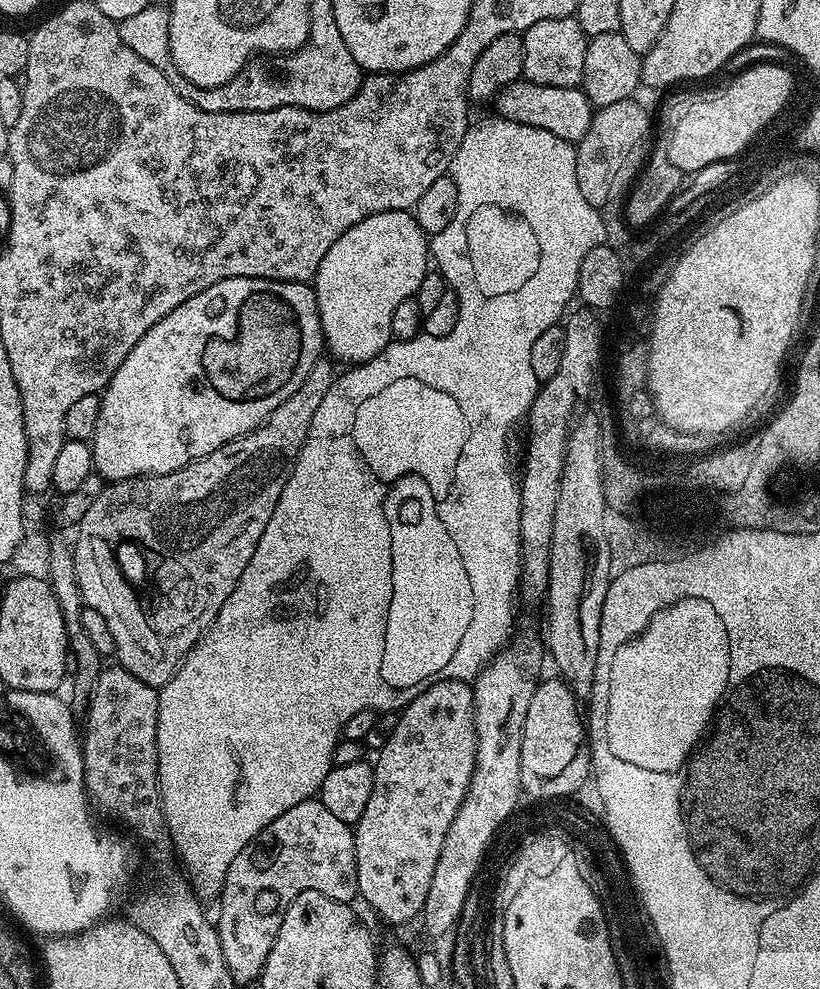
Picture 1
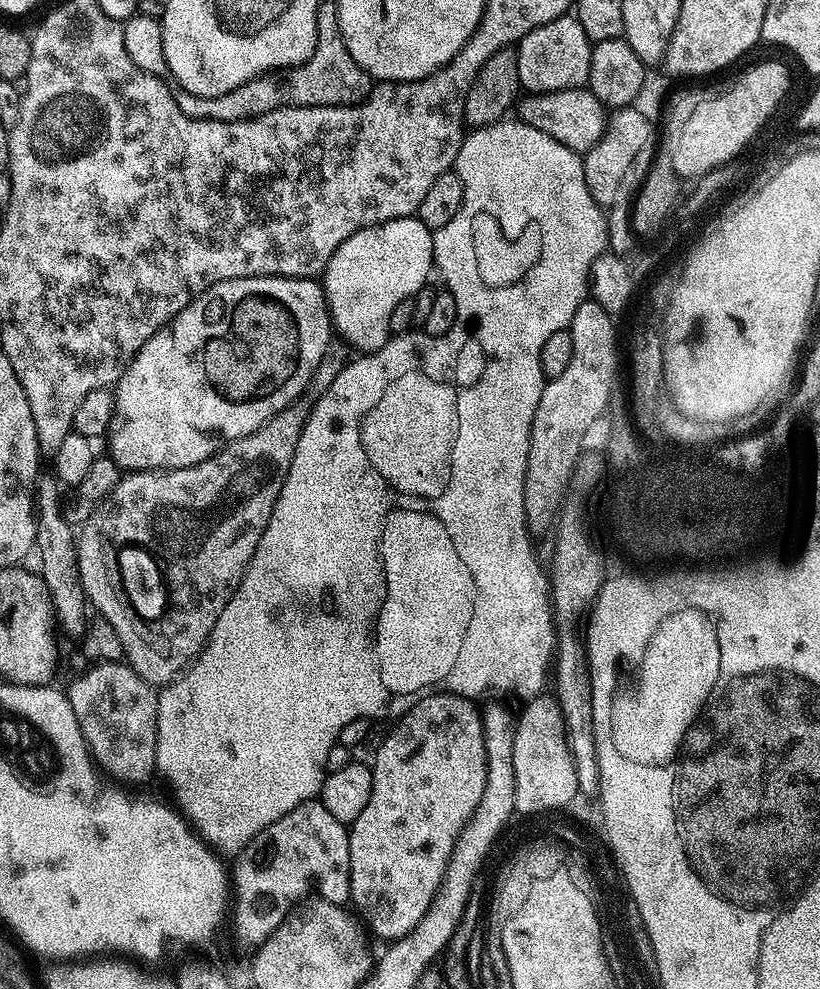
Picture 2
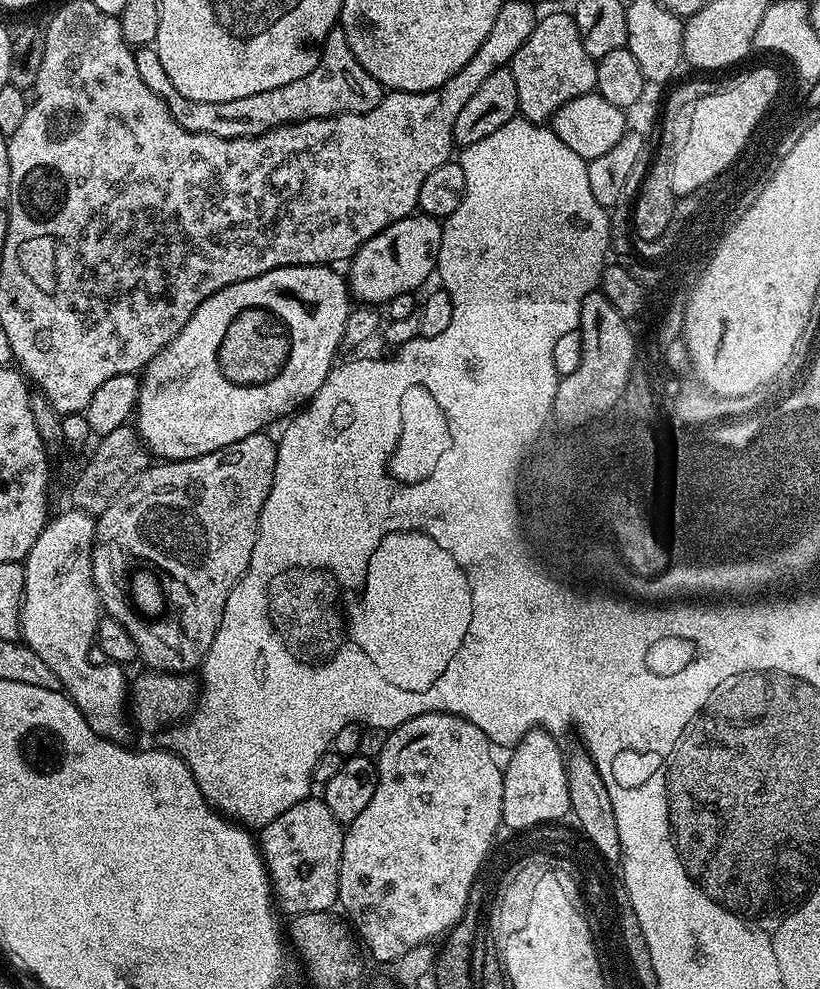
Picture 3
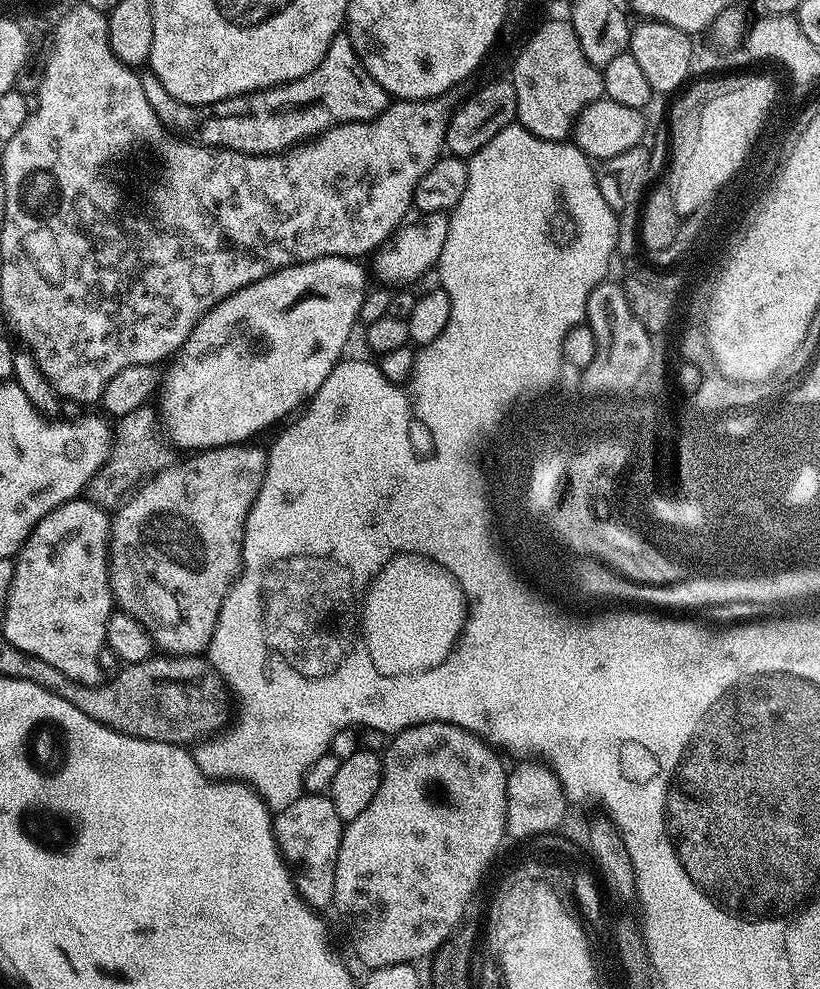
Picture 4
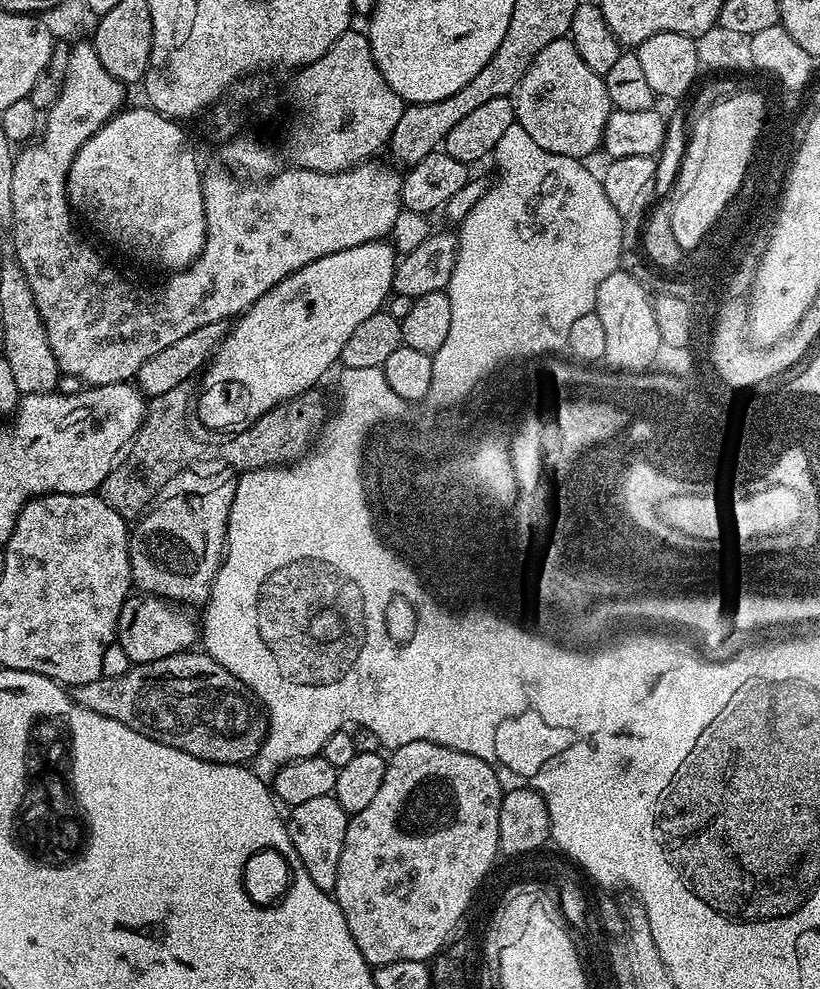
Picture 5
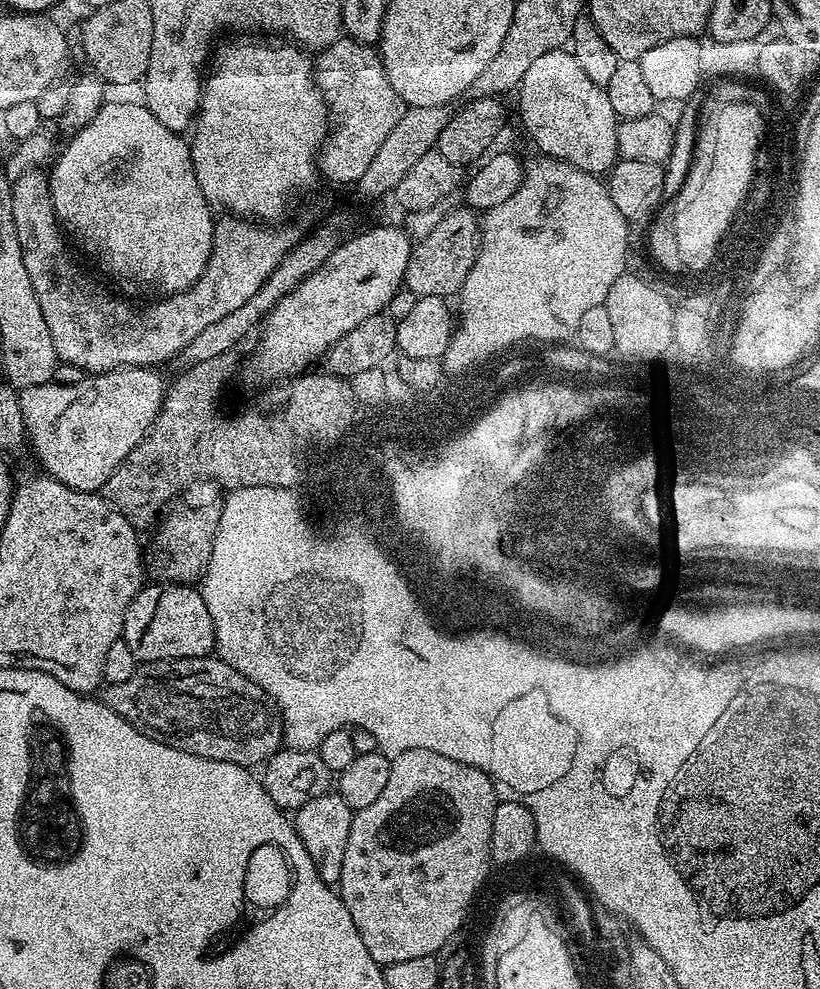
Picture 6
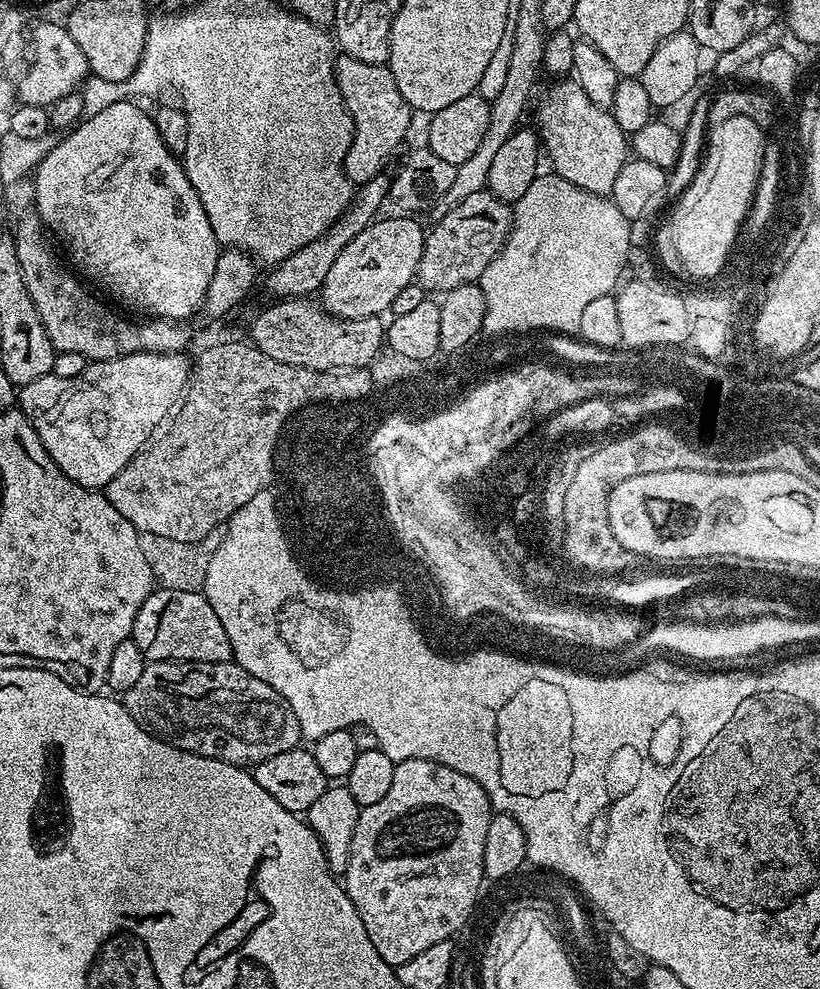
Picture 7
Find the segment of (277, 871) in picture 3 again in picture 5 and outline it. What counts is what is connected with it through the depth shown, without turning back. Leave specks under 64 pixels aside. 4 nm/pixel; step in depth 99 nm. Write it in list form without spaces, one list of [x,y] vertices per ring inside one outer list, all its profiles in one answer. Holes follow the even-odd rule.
[[[335,795],[293,804],[289,812],[292,813],[287,813],[286,823],[290,842],[294,842],[294,850],[298,850],[298,858],[302,858],[302,866],[306,866],[306,874],[314,878],[314,886],[318,886],[326,893],[335,893],[338,858],[342,858],[342,842],[346,842],[349,813],[342,810]]]

